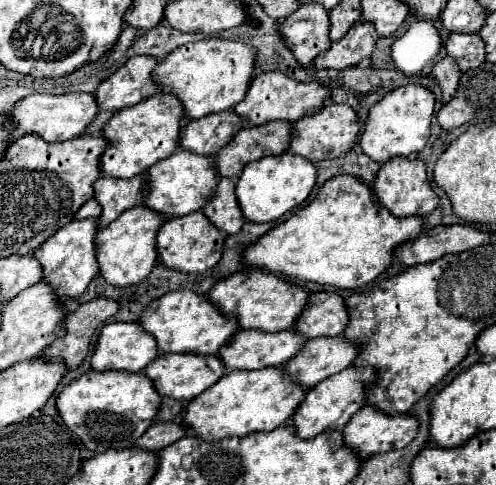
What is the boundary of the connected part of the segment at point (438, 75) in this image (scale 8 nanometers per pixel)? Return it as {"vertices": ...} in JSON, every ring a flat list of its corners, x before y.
{"vertices":[[444,56,440,62,434,64,432,74,434,74,434,78,438,80,438,84,440,84,442,92,444,92,444,102,448,102,456,94,458,82,462,78,460,68,456,66,456,60,450,58,450,56]]}

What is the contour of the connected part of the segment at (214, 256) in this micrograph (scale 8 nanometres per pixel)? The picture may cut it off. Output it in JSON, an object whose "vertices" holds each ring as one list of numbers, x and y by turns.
{"vertices":[[192,212,182,218,166,220,158,232,158,258,164,266,178,272,206,272,214,268,224,250,224,236,202,212]]}

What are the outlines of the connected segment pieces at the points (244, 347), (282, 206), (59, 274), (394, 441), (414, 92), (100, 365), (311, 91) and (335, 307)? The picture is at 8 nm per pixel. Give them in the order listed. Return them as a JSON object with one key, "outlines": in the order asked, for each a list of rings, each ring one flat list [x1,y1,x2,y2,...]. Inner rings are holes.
{"outlines":[[[238,330,236,336,220,348,218,356,226,364,228,370,260,370,268,366,282,366,290,358,294,358,302,348,304,340,294,330,282,330,282,332,258,332,258,330]],[[284,152,280,156,266,156,252,164,246,164,236,184,236,198,250,222,272,222,300,206,312,192,314,184,316,166,298,154]],[[98,218,74,220,68,226,62,226,40,250,36,250,36,258,44,266,44,280,48,280,56,294,62,300,78,298,90,284,90,280,98,274,98,260,96,260,96,246,94,238,98,232]],[[364,406,358,410,344,428,344,440,350,448,368,458,372,454,398,450,408,446,416,436,418,422,412,416,380,414,374,406]],[[406,84,388,92,378,104,370,108,366,128,360,136,360,146,364,154,374,162,386,162,394,156,414,156,418,154,430,138,430,122,434,114,436,96,430,88,422,84]],[[138,322,104,324,92,356,94,370,142,372,158,356,156,340]],[[262,72,254,76,246,98,234,106,234,112,246,118,250,126,260,126,272,120,290,120,296,122,304,116,316,114,324,102,330,98,330,88,320,82,298,82,280,72]],[[316,292,308,298,308,304,296,322,296,332,308,340,320,336,338,336,344,332,346,324,348,308,344,306,344,298,336,292]]]}

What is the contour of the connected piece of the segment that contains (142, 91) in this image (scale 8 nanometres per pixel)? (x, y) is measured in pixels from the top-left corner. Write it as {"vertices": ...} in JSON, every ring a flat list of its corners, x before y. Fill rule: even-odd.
{"vertices":[[132,56,118,72,98,86,96,100,100,110,120,110,154,96,160,90,152,78,154,66,156,58]]}

